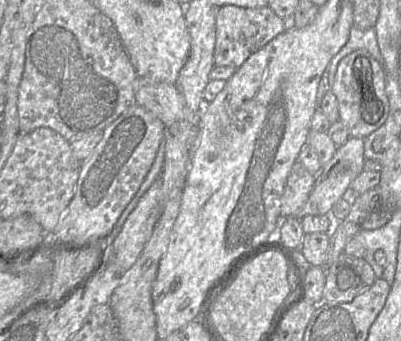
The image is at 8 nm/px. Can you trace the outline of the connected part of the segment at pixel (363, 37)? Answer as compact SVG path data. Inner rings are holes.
M352 27L351 31L350 31L350 35L349 35L349 39L347 41L347 43L345 44L345 46L331 59L330 63L329 63L329 75L328 75L328 83L330 85L330 90L332 88L332 85L334 83L335 80L335 75L336 75L336 71L338 68L338 65L340 63L340 61L347 55L351 54L352 52L359 50L359 49L363 49L369 52L369 54L378 62L378 64L380 65L380 67L382 68L382 70L385 72L385 69L383 68L383 59L382 59L382 54L380 52L380 48L378 45L378 41L377 41L377 36L376 36L376 31L375 28L369 28L367 30L360 30L357 27Z

